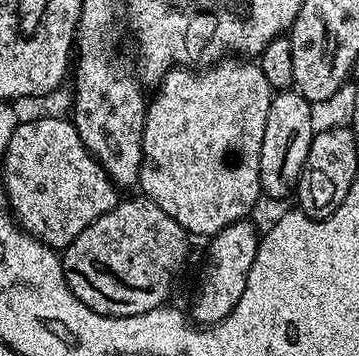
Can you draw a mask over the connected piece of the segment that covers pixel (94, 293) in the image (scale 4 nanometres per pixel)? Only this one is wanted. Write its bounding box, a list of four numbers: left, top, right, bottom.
[62,194,189,314]

